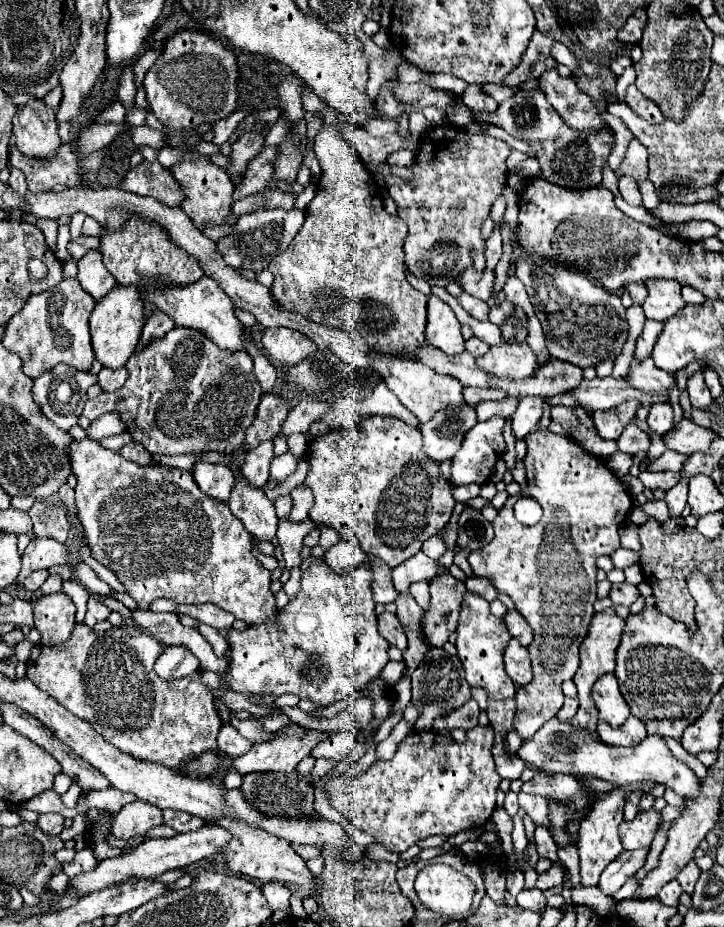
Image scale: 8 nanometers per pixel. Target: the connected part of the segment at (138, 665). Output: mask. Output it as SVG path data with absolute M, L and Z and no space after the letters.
M79 624L63 644L53 648L41 644L39 648L35 646L27 664L27 676L35 686L53 696L65 710L79 716L87 724L93 724L93 728L105 736L105 740L123 752L139 760L163 764L169 770L183 772L185 764L193 758L207 750L217 750L217 732L221 730L223 722L213 704L213 690L201 680L201 670L181 680L161 680L153 672L153 664L163 650L165 646L159 640L147 632L141 632L137 626L119 626L97 634L89 626Z

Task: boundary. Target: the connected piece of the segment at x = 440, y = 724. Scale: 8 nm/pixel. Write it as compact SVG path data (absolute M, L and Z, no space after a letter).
M471 698L467 704L463 704L461 708L455 708L451 710L449 714L437 718L433 722L433 728L443 732L443 730L451 730L451 728L461 728L461 730L467 730L467 728L473 728L477 726L479 722L479 704Z

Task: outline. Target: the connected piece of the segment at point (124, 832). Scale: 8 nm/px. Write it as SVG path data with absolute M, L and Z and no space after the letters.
M135 800L131 804L125 804L121 812L113 820L113 836L117 838L135 838L143 836L149 828L163 824L163 812L159 808L153 808L151 804L145 804L141 800Z

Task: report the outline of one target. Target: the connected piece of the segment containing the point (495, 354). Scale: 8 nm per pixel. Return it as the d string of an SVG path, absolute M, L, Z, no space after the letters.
M523 342L523 344L491 346L485 356L477 358L477 364L497 378L517 380L517 378L533 376L549 360L551 356L547 356L545 360L539 360L537 354Z

